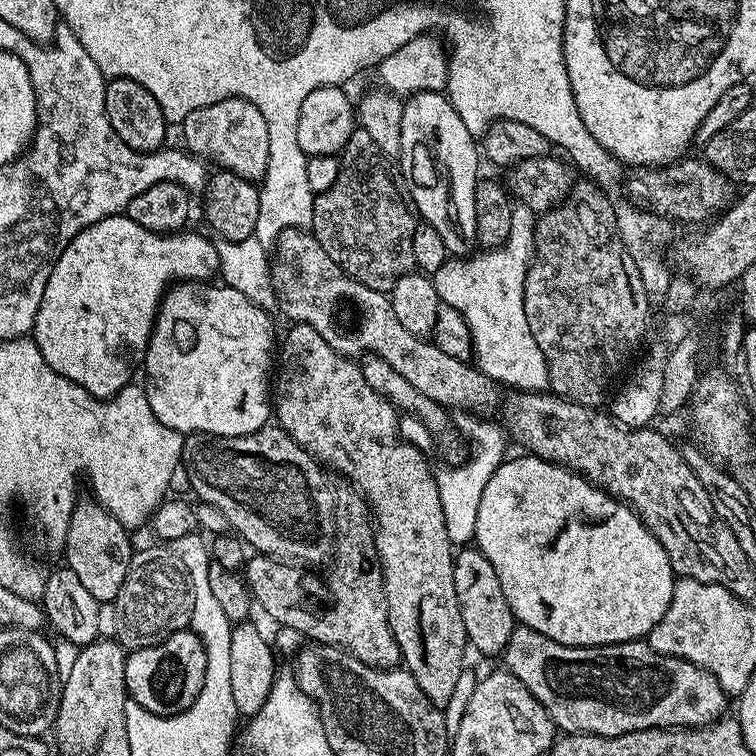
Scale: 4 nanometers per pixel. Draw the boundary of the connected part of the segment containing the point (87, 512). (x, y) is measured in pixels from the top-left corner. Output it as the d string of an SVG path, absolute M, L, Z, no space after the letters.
M81 499L70 514L68 533L62 545L66 567L78 574L82 586L101 602L115 601L122 582L126 582L126 570L132 561L134 545L129 529L117 513L107 512L95 499Z

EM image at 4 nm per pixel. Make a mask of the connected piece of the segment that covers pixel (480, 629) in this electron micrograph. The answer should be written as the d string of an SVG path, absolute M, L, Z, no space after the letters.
M475 546L461 547L455 553L454 594L458 594L458 606L462 610L462 623L466 625L469 645L484 656L499 657L506 650L518 621L510 610L510 602L506 602L502 582L498 582L498 574L494 566L490 566L490 558Z

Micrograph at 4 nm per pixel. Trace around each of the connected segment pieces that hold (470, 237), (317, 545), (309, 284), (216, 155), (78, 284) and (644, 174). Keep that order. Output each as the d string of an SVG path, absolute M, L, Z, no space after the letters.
M415 92L404 100L402 110L402 150L398 157L399 171L406 185L419 219L425 224L434 226L442 246L448 251L449 257L464 258L473 251L472 244L477 243L476 215L474 214L474 190L482 156L478 151L478 140L466 130L466 122L454 110L444 92Z
M265 426L254 434L246 434L245 436L215 436L205 432L193 432L184 436L184 449L180 455L180 463L188 475L189 489L193 493L196 491L200 495L198 497L201 501L208 503L210 506L217 507L229 520L231 531L239 536L249 549L285 562L295 562L300 566L308 566L304 564L320 564L327 556L329 559L333 555L334 503L332 504L332 492L328 489L327 482L324 481L323 474L325 475L325 473L314 457L305 448L298 446L298 442L294 442L294 438L290 438L290 434L286 434L283 428L279 426Z
M302 228L282 230L282 234L270 249L270 263L277 309L284 311L289 316L289 321L314 326L314 330L318 330L318 334L322 334L322 338L326 338L326 342L330 342L336 352L349 358L361 358L367 354L378 355L398 374L402 374L410 385L426 394L427 398L451 409L473 408L476 412L488 412L499 402L501 389L496 381L491 380L471 363L446 354L436 343L410 334L410 330L406 330L406 326L402 326L402 322L394 318L391 299L385 293L376 292L370 286L358 282L353 276L347 276L336 265L334 258L330 258L326 250L322 250L311 231Z
M231 96L191 112L183 122L182 131L184 131L183 147L192 155L213 165L216 163L215 167L225 172L233 172L253 182L263 181L266 166L270 162L270 130L266 130L266 118L262 118L258 106L237 96Z
M127 214L107 216L94 222L89 228L83 228L69 242L66 250L62 250L54 270L50 270L50 278L46 282L46 290L42 294L42 302L38 306L36 321L30 333L31 339L36 341L38 350L42 350L42 358L46 358L48 365L58 374L62 374L62 378L74 382L80 388L85 388L89 394L97 396L99 400L108 400L111 396L118 395L127 384L133 383L135 376L132 375L138 372L138 365L143 361L144 351L148 349L148 343L152 337L152 327L156 325L156 311L160 308L160 299L164 297L173 281L202 280L208 282L220 271L218 252L216 252L211 240L200 232L188 231L181 230L171 234L151 232L146 230L146 226L138 226L138 222L134 222Z
M681 158L674 164L661 164L658 168L632 168L626 176L627 195L637 205L647 206L659 216L666 216L673 222L681 220L684 224L711 221L727 212L734 200L733 181L703 158L688 159Z

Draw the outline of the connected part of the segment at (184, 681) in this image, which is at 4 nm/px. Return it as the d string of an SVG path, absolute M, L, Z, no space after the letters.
M191 630L170 632L149 648L137 648L126 656L126 686L131 700L152 715L172 716L184 712L198 698L204 681L206 654Z

